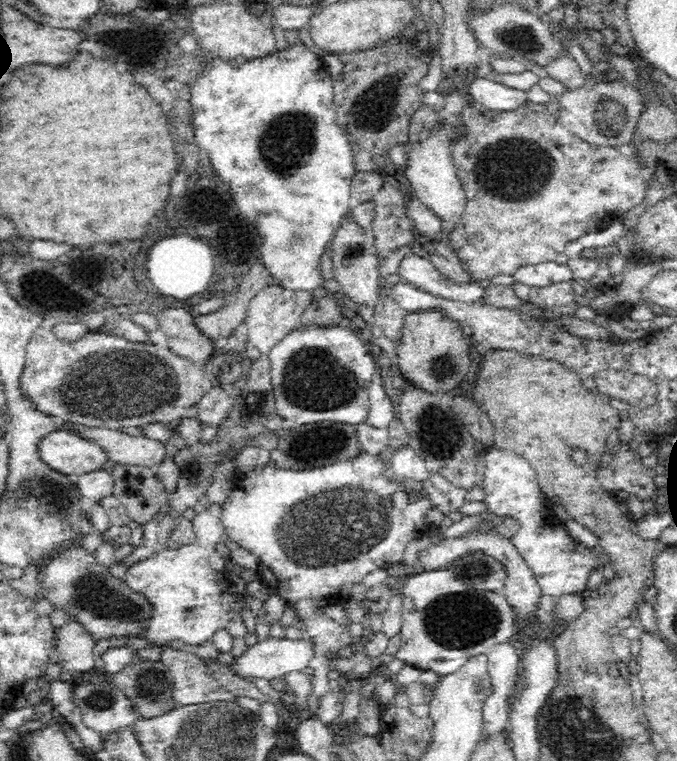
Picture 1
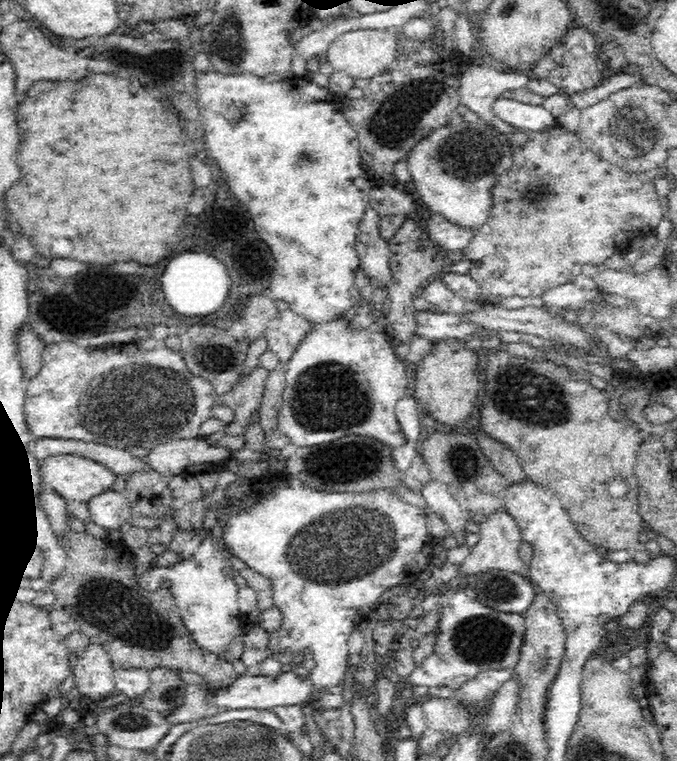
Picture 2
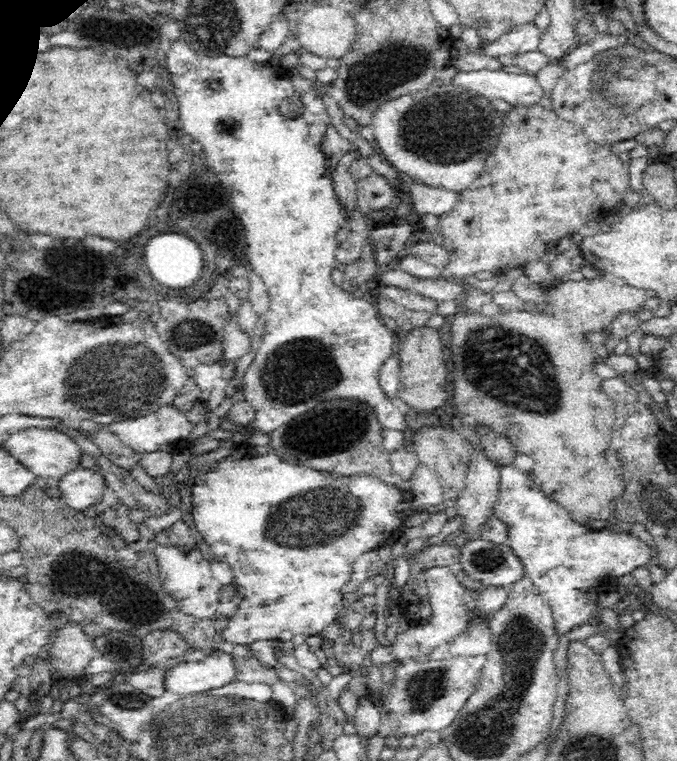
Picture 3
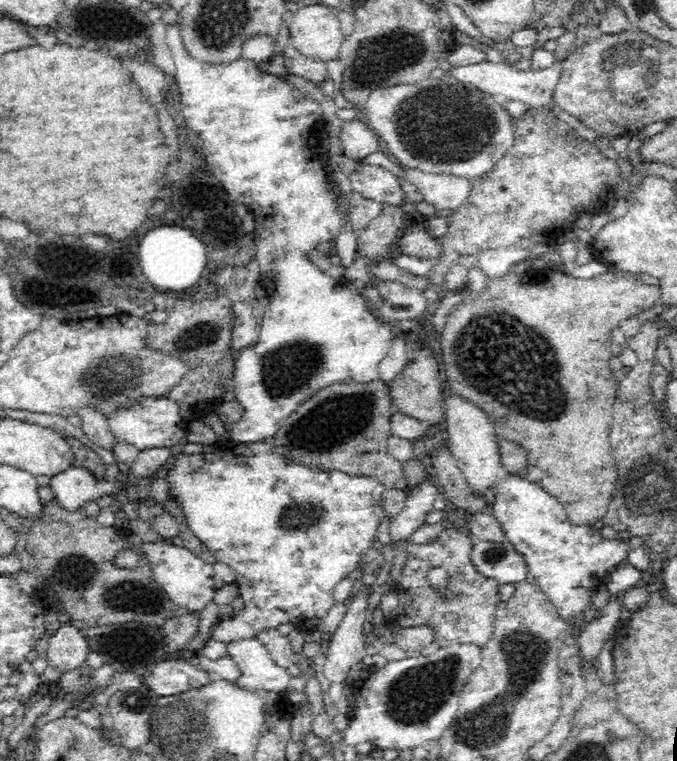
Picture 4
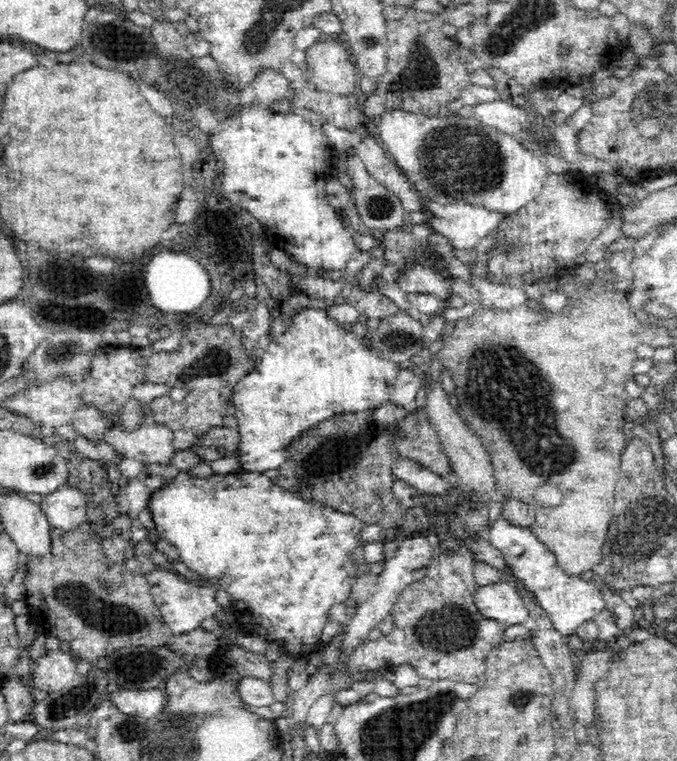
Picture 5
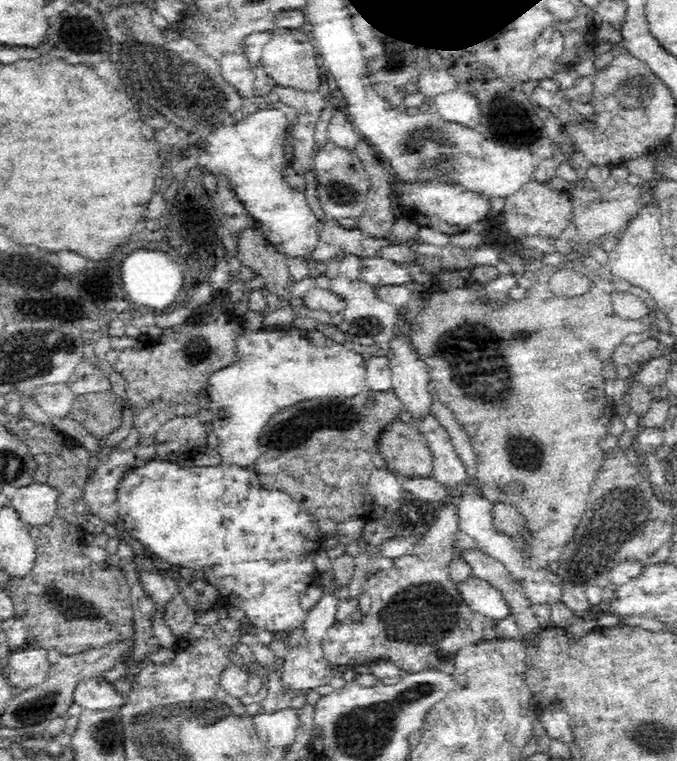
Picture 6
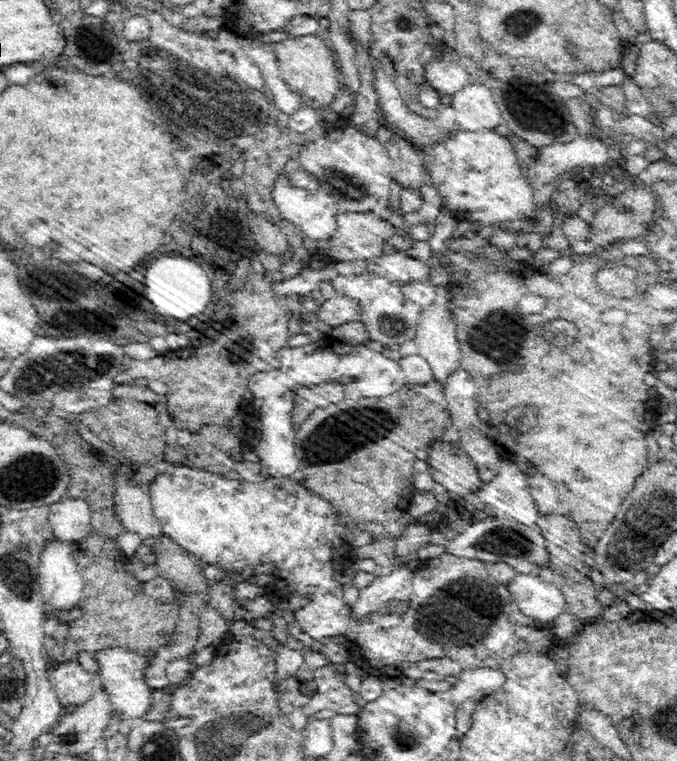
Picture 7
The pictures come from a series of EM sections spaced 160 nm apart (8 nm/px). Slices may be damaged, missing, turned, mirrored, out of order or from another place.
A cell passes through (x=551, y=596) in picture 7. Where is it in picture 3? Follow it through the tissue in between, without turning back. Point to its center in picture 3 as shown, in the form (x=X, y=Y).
(x=495, y=565)

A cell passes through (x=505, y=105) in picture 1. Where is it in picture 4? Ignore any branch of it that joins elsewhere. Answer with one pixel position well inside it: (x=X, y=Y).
(x=535, y=89)

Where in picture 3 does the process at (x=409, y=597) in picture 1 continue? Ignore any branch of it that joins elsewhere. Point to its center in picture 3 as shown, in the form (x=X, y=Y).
(x=451, y=604)

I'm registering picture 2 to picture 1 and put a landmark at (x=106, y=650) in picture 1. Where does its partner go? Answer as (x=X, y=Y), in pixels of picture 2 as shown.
(x=125, y=672)

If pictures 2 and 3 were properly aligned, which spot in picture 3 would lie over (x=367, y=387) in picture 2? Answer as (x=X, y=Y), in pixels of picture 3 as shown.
(x=347, y=364)

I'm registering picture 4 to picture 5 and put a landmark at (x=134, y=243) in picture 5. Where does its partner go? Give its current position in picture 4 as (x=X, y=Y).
(x=121, y=217)

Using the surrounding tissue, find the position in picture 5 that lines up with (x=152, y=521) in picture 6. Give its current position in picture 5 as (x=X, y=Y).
(x=177, y=525)

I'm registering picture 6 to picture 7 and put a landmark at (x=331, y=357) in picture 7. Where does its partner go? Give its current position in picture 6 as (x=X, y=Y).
(x=297, y=350)

